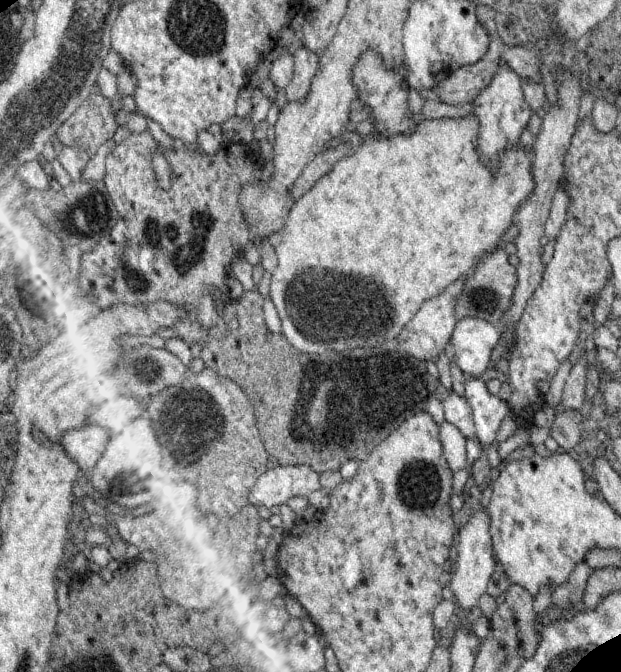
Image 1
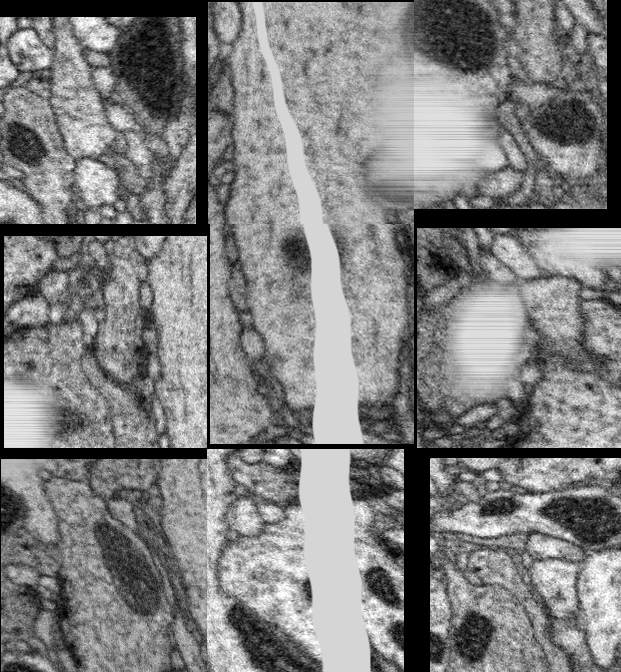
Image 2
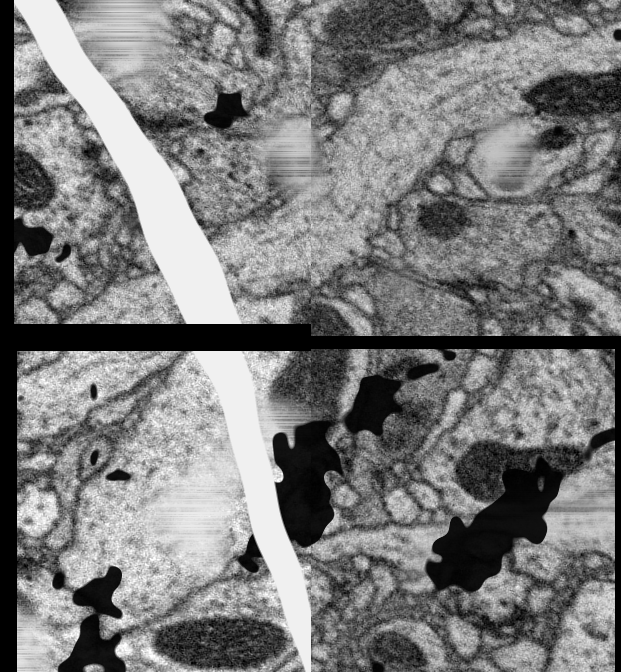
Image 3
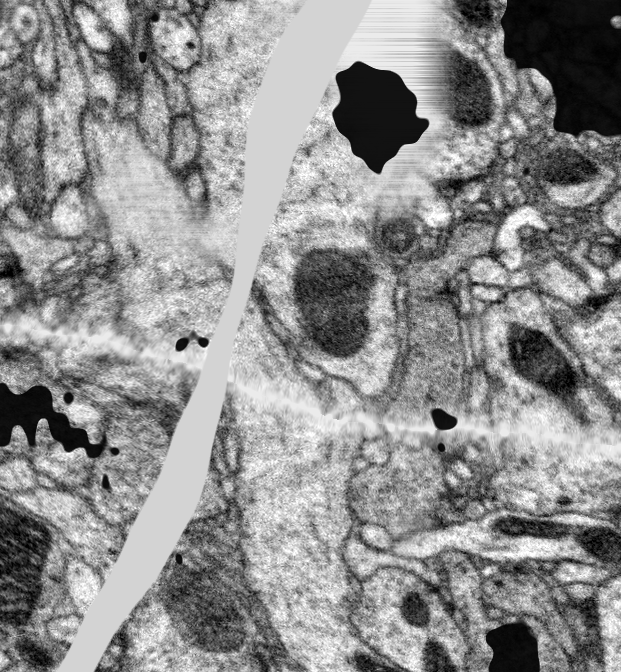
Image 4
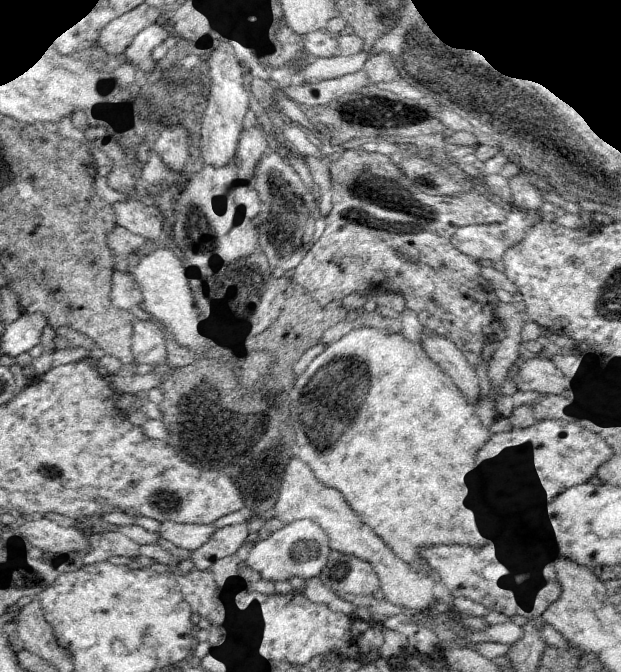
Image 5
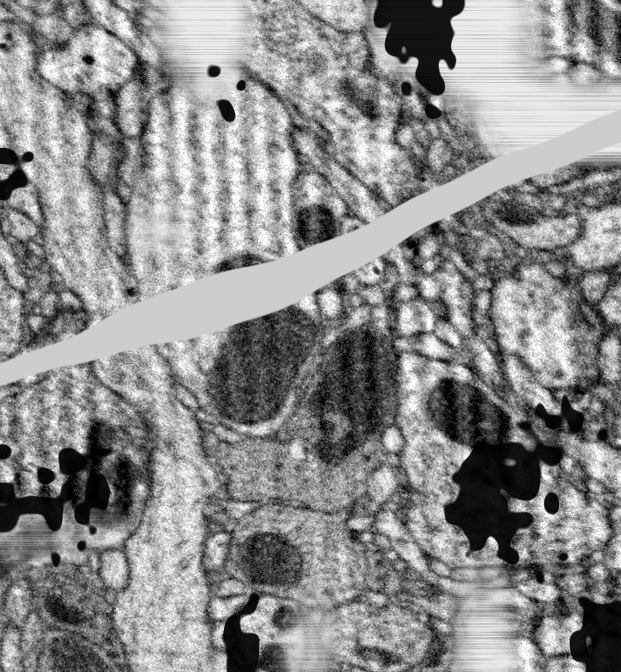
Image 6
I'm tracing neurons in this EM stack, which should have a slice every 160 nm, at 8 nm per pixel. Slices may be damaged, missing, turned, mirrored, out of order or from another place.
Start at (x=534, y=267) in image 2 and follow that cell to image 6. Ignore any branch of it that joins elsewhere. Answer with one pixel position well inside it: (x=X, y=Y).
(x=414, y=317)

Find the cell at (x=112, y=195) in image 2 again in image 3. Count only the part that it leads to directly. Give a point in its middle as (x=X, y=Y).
(x=65, y=296)

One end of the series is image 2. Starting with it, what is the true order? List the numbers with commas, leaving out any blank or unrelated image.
2, 4, 3, 6, 1, 5

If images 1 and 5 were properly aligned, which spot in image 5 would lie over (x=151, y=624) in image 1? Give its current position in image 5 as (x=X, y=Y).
(x=22, y=222)

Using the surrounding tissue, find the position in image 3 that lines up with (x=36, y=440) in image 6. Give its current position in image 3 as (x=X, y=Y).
(x=214, y=137)

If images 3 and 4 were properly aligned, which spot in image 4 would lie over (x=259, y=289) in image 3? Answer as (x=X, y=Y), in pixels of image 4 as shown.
(x=210, y=279)

